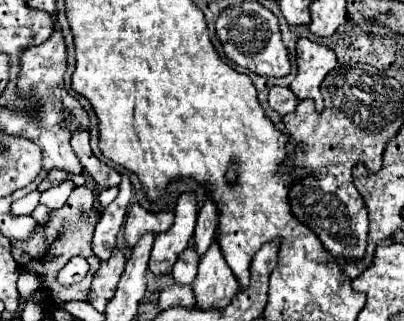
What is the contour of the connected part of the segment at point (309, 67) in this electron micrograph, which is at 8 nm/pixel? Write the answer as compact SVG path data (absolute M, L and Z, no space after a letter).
M301 37L297 41L297 77L291 83L297 99L313 99L315 107L323 109L323 99L319 93L321 81L337 65L335 51L323 43Z

